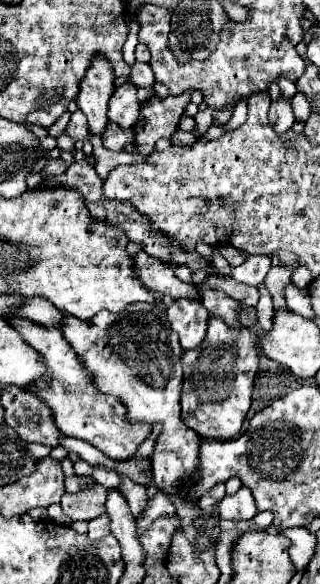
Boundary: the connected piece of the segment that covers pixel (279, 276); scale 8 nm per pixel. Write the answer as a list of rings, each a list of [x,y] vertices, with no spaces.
[[[283,266],[271,268],[267,272],[263,284],[265,284],[265,288],[269,290],[269,294],[273,298],[273,306],[279,308],[279,310],[289,310],[287,304],[285,304],[285,286],[291,284],[291,270],[283,268]]]

